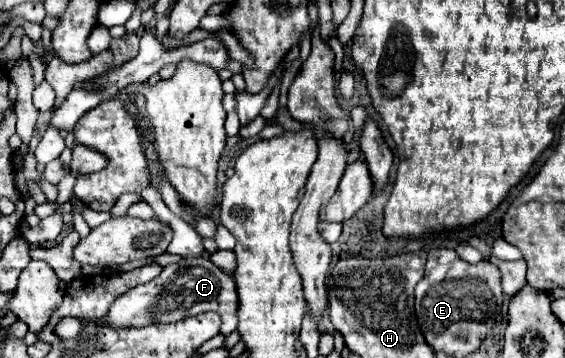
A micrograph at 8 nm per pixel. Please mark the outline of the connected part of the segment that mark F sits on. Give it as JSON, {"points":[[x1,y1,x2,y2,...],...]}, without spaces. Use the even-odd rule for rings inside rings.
{"points":[[194,258,194,260,182,260,166,266,162,274,146,284,140,284,132,290,128,290,124,296,120,296,112,308,108,310,106,326,114,328,140,328,148,324,160,324,160,322,172,322,172,320,154,320,156,312,170,312,184,308,186,316,196,316,208,310,214,310,222,316,224,322,224,336,236,330,236,284,234,278,220,272,208,258]]}

